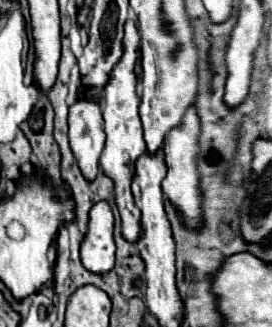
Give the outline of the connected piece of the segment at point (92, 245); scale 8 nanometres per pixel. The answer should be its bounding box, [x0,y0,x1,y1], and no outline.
[80,200,114,274]

